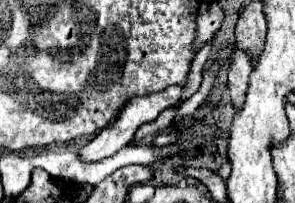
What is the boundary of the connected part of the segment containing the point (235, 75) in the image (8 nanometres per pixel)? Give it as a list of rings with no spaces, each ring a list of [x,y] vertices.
[[[234,49],[232,61],[228,65],[228,89],[234,107],[240,107],[244,103],[250,71],[252,71],[252,57],[248,55],[248,51]]]

